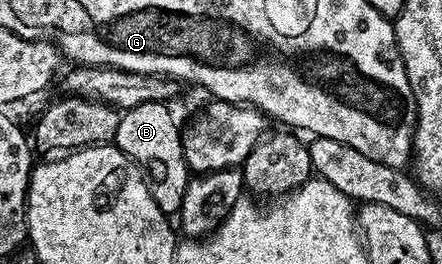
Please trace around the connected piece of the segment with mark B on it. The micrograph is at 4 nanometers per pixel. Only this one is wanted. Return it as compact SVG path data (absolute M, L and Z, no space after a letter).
M148 102L124 111L119 120L115 145L141 167L155 204L159 204L166 216L173 216L181 209L183 192L187 192L191 171L183 152L182 131L179 126L177 130L177 122L169 109L166 103Z

